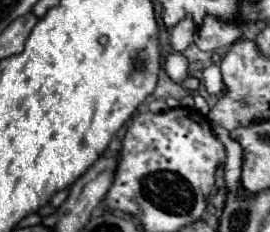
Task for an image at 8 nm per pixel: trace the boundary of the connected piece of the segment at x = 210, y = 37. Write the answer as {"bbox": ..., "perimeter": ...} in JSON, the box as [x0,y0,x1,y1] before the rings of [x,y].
{"bbox":[195,17,243,51],"perimeter":[[[205,17],[203,27],[195,33],[195,45],[203,51],[215,51],[219,47],[227,47],[239,39],[243,27],[237,21],[219,21],[215,17]]]}

